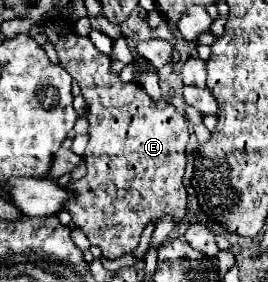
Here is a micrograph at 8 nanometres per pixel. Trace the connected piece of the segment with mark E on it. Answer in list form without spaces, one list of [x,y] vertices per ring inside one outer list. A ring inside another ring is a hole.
[[[57,18],[57,20],[41,20],[35,26],[43,28],[49,42],[53,42],[61,66],[69,68],[77,62],[77,70],[73,70],[75,82],[81,86],[81,96],[87,102],[87,118],[89,118],[89,146],[85,150],[87,176],[79,182],[69,182],[69,190],[73,190],[73,198],[65,206],[73,222],[83,230],[93,246],[103,250],[105,258],[121,258],[125,254],[133,254],[139,244],[139,236],[145,224],[153,218],[161,218],[163,214],[175,216],[175,220],[183,220],[187,214],[187,190],[183,184],[183,174],[187,166],[187,142],[189,142],[189,124],[183,114],[175,110],[167,100],[153,100],[137,82],[121,82],[117,74],[111,72],[111,58],[101,54],[95,44],[87,36],[79,36],[73,32],[73,24]],[[57,28],[63,32],[59,34]]]

